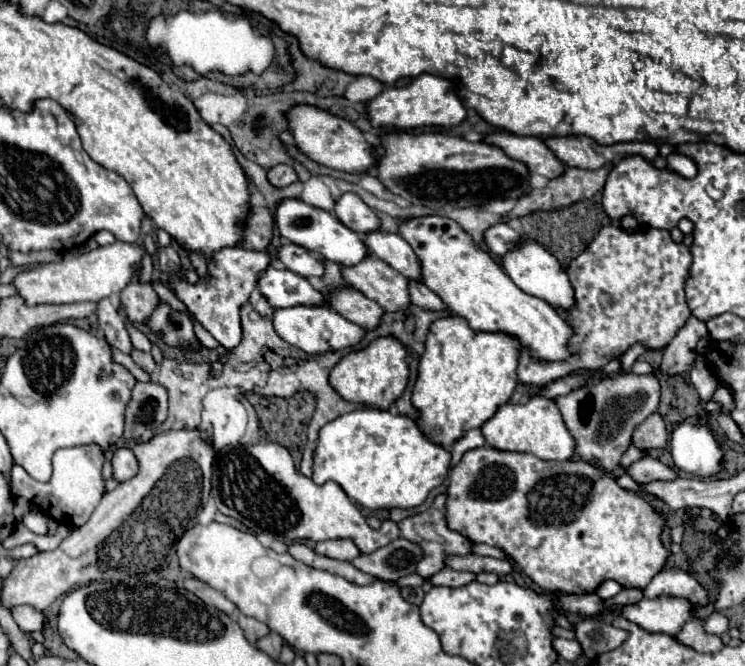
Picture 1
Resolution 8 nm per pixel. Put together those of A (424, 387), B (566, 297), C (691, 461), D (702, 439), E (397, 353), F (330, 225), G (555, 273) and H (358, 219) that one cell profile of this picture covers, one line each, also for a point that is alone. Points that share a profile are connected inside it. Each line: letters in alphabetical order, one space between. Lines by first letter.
A
B G
C D
E
F
H

